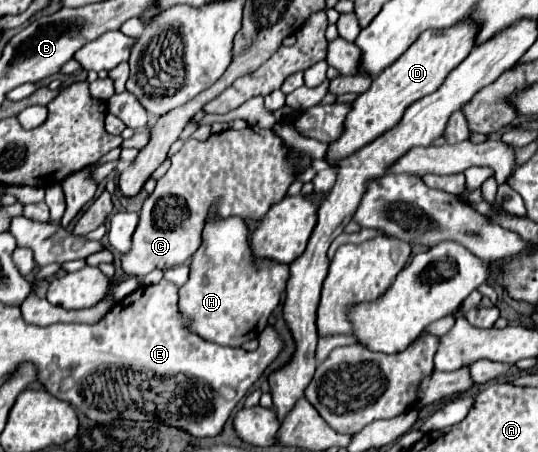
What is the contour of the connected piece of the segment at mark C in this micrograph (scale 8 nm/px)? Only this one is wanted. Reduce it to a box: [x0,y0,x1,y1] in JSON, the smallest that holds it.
[120,127,294,277]

